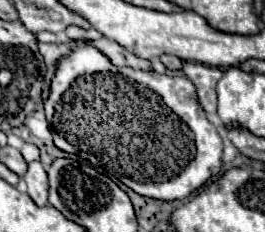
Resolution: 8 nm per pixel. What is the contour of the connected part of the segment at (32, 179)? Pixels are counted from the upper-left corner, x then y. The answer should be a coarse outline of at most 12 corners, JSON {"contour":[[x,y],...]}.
{"contour":[[31,162],[23,180],[37,206],[47,206],[49,180],[41,162]]}

